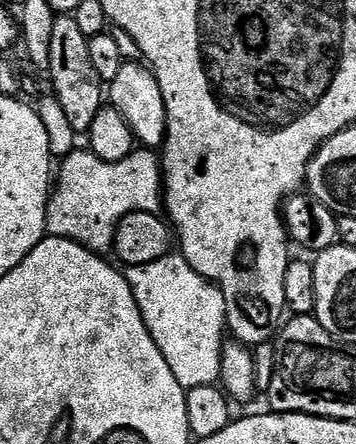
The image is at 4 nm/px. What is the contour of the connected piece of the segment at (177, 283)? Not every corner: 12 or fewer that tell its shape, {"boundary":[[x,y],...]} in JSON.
{"boundary":[[181,254],[126,268],[184,389],[217,385],[218,285]]}

